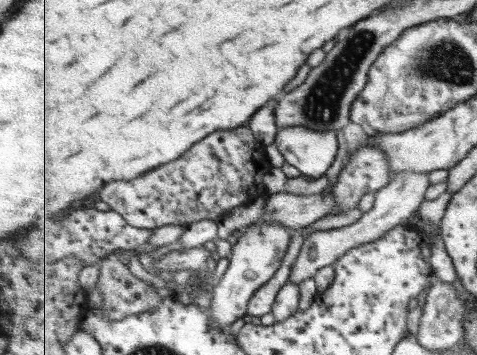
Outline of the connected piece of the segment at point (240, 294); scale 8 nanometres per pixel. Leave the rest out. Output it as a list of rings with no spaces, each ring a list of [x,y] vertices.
[[[273,223],[250,225],[230,254],[229,268],[225,271],[219,283],[211,287],[210,320],[214,320],[216,328],[232,326],[238,318],[249,314],[250,300],[257,291],[274,278],[283,264],[285,255],[293,241],[294,230]]]

